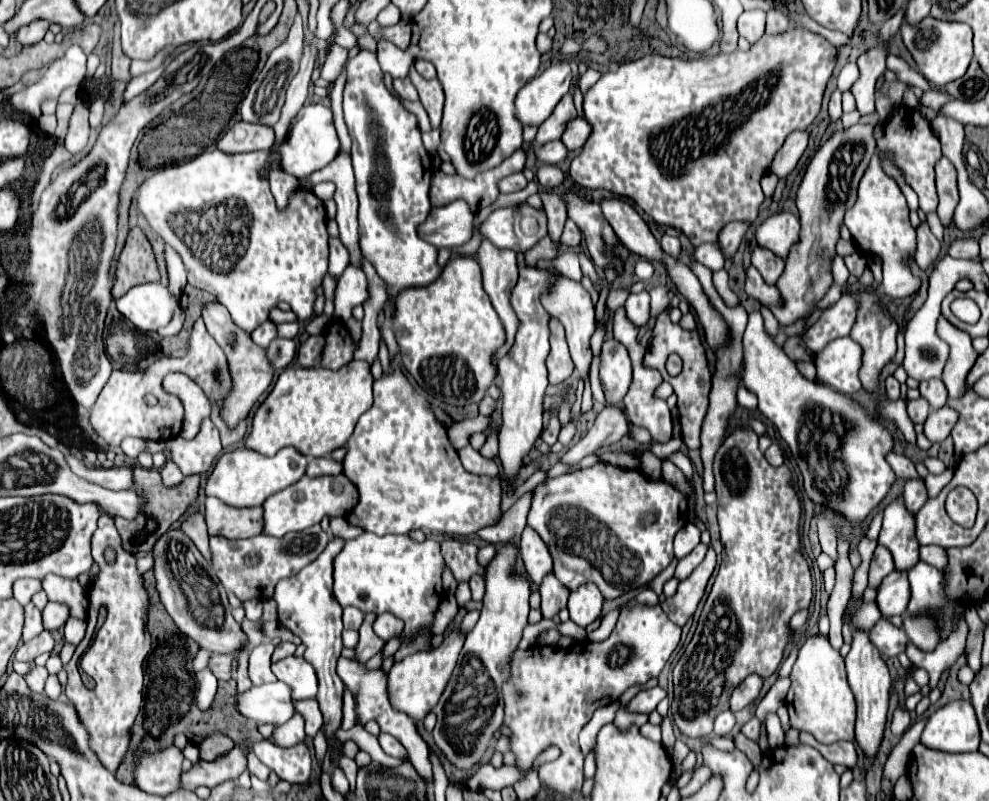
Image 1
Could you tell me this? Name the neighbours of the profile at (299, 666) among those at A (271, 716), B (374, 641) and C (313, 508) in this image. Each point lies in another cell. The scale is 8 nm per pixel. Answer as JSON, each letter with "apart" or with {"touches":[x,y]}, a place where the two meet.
{"A":{"touches":[287,686]},"B":"apart","C":"apart"}

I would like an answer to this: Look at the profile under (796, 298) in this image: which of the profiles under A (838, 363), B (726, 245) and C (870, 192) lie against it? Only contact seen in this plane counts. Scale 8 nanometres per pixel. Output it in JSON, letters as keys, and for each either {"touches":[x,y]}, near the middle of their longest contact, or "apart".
{"A":"apart","B":"apart","C":{"touches":[857,188]}}

